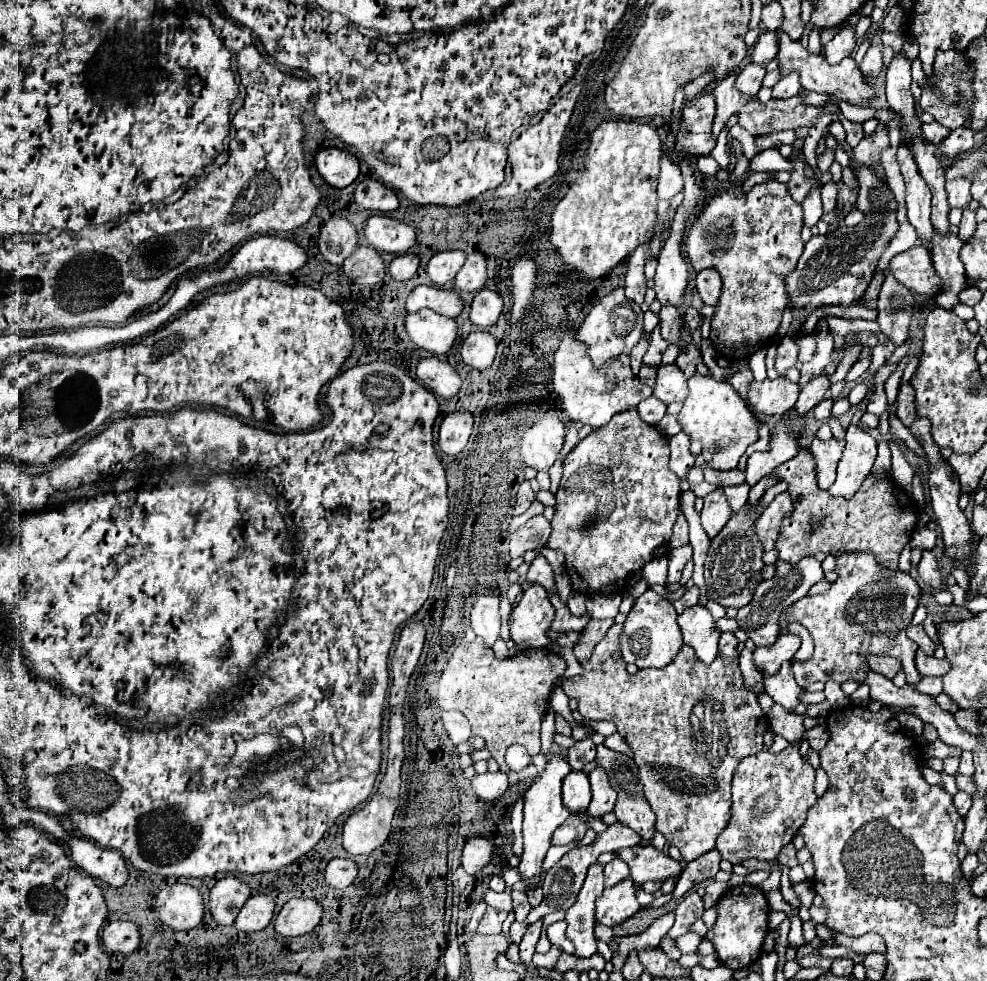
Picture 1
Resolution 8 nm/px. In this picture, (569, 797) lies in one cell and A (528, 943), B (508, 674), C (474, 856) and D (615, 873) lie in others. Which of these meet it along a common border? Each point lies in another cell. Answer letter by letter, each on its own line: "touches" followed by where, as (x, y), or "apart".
A: apart
B: apart
C: apart
D: apart

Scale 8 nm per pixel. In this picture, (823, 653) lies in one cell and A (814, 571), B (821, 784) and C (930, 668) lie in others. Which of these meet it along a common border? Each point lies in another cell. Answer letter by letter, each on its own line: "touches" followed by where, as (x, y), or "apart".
A: touches (784, 608)
B: apart
C: touches (915, 664)

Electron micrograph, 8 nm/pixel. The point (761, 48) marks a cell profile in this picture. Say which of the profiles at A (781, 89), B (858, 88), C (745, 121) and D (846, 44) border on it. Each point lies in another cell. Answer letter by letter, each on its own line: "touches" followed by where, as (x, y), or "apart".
A: apart
B: touches (776, 44)
C: apart
D: apart

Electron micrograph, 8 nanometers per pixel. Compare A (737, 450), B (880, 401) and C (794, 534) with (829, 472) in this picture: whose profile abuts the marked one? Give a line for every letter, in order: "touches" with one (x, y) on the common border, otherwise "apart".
A: apart
B: apart
C: touches (815, 470)

